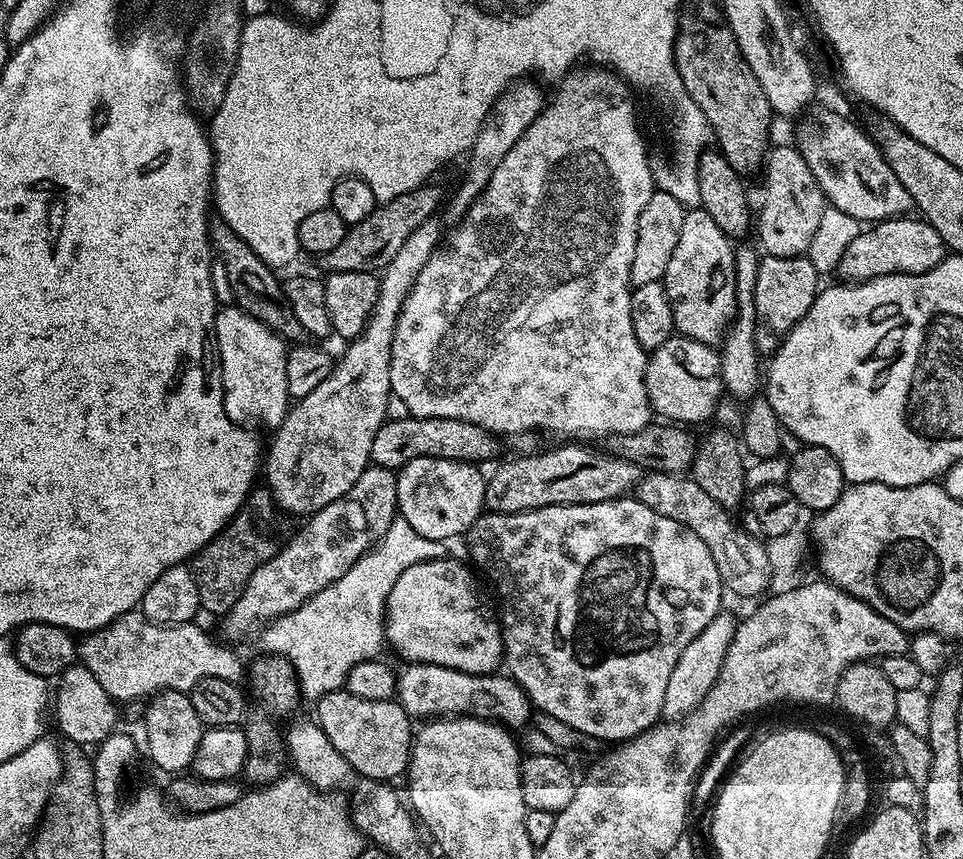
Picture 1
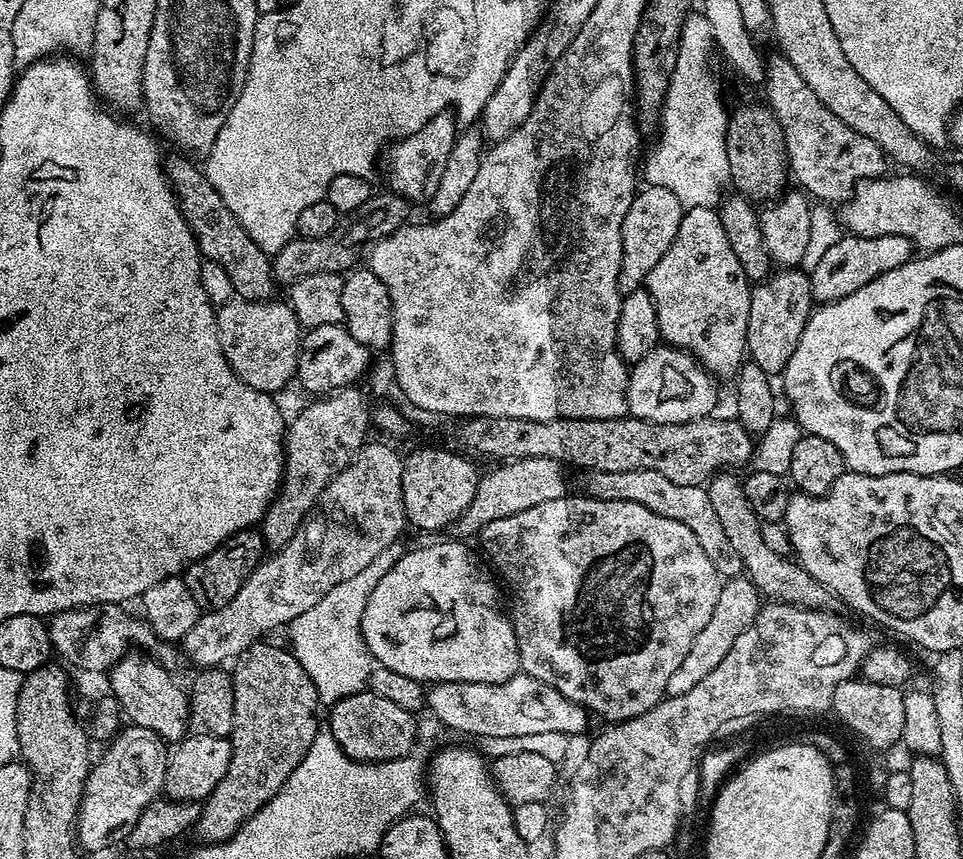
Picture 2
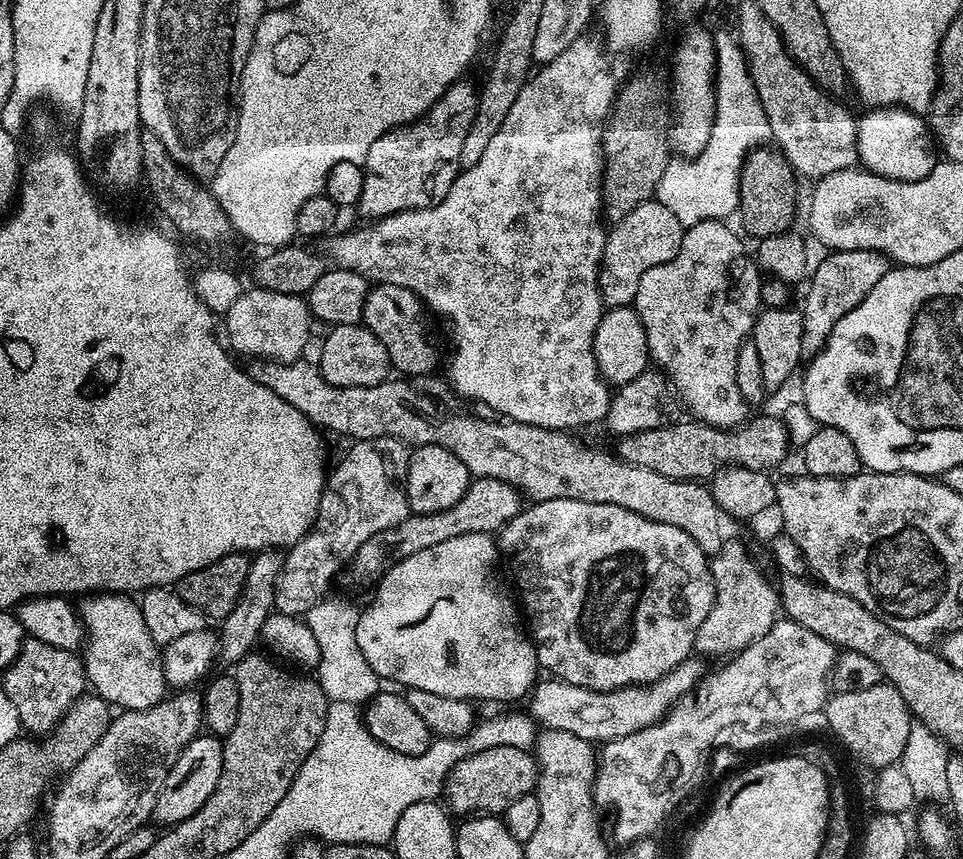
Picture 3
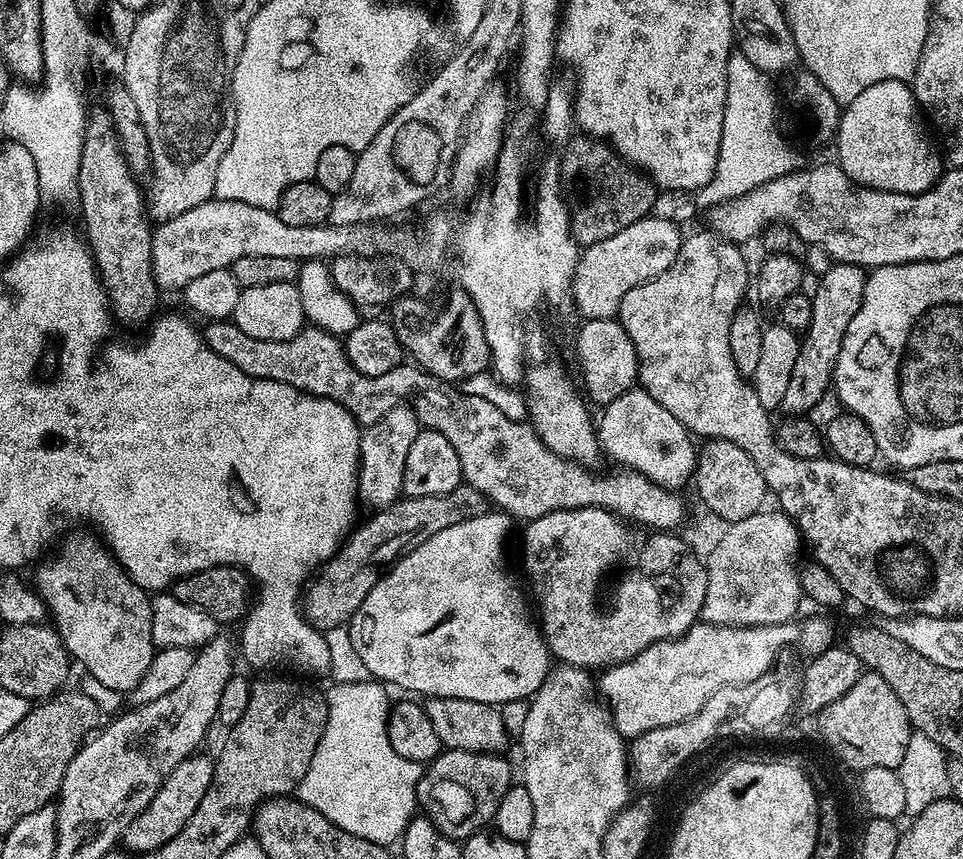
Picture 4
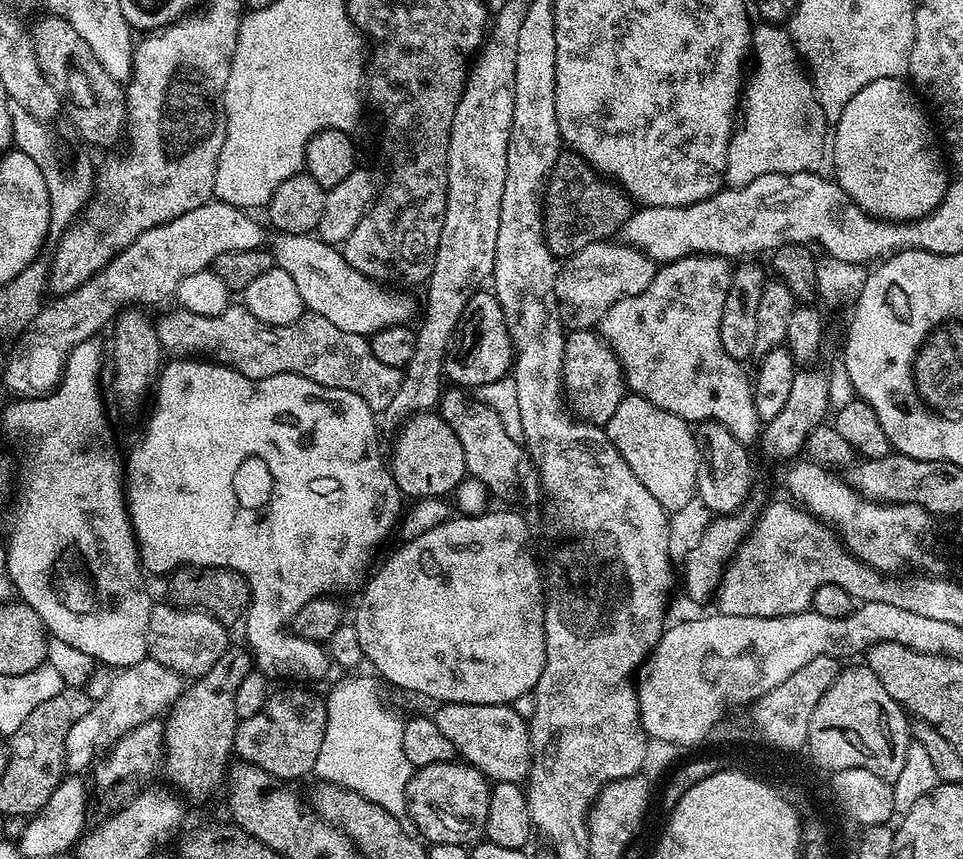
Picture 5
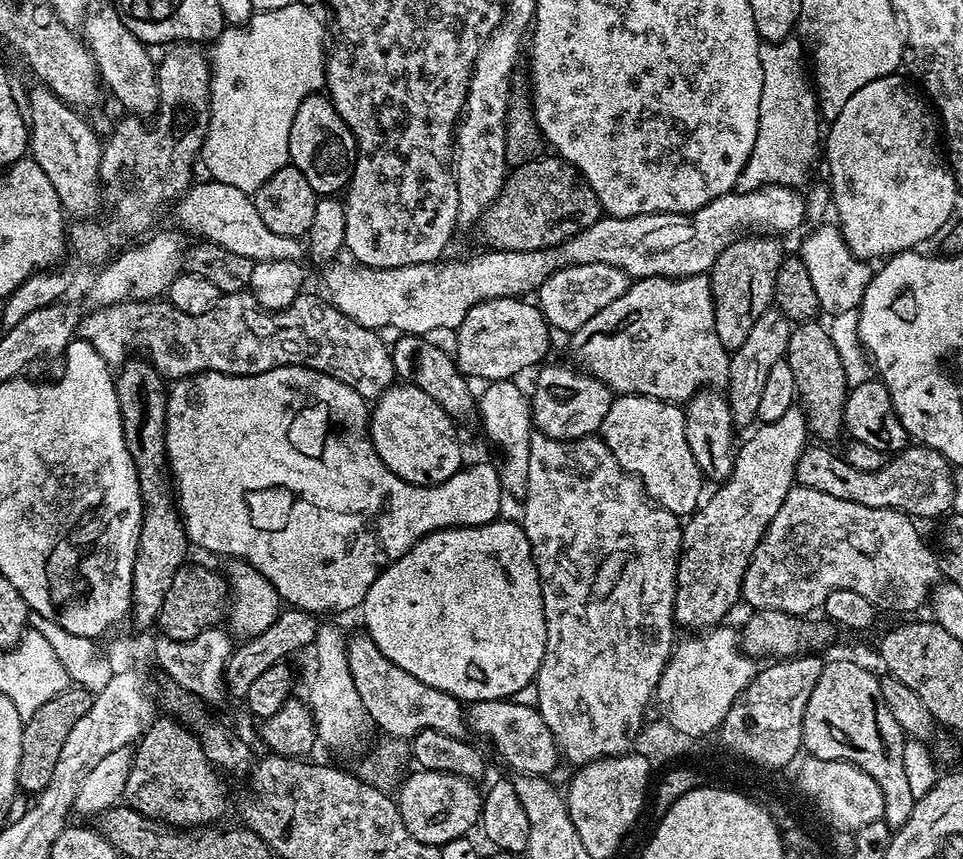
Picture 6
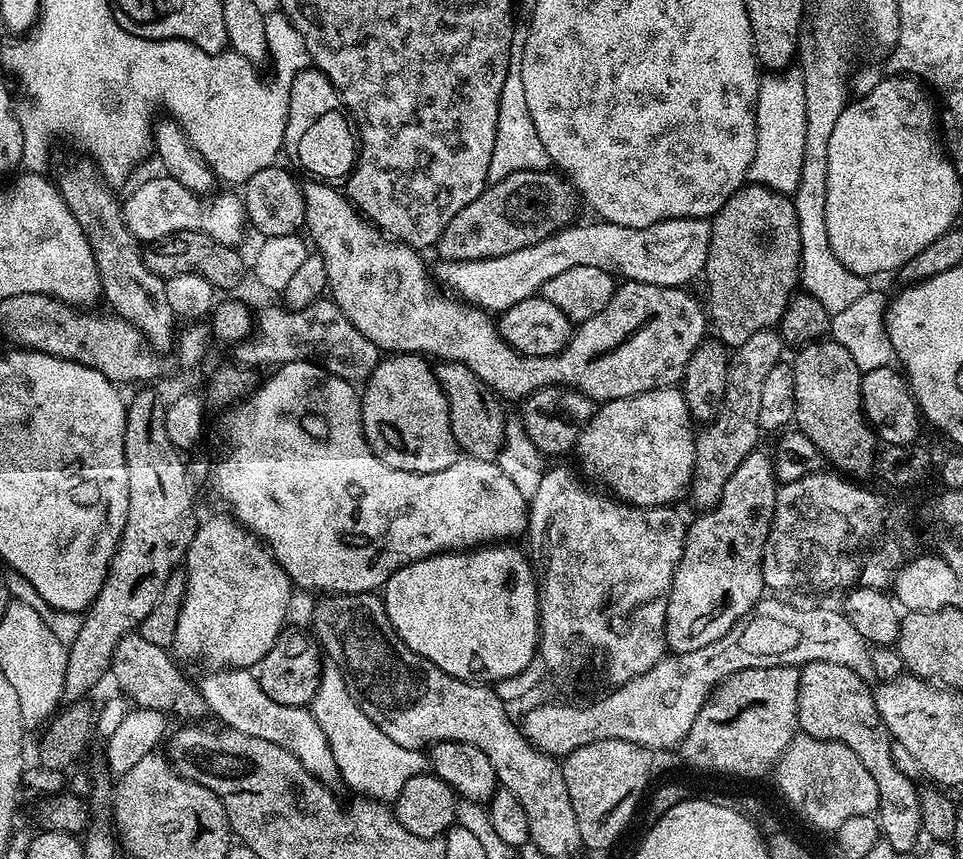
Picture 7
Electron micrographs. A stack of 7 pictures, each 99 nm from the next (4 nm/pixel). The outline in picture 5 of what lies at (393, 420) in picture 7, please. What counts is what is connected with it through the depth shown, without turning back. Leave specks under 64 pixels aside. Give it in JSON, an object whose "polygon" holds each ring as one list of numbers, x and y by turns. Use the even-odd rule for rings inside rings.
{"polygon":[[432,410,417,412,403,428,400,441,392,448,392,456,390,452,390,471,401,493,408,498,447,497,455,493,468,470,466,454,462,450,462,442,458,442,458,434,454,434,448,423]]}

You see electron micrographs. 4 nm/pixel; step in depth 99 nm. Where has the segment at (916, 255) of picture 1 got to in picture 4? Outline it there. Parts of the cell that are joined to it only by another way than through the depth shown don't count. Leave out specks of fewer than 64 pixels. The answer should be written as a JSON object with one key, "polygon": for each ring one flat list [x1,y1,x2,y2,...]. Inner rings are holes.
{"polygon":[[833,263,826,274,822,274,815,281,816,292,811,293,812,313,810,314,810,326,800,336,800,349,798,359,794,361,794,371,790,377,790,383,786,390,786,398,782,398,782,409,789,417,803,417,823,396,829,395,834,384,834,373,838,362,838,350,842,350,842,338,846,338,846,326,850,326,850,321,854,319,854,314,858,314,858,306,862,306,864,297,864,282,866,279,865,269,853,264]]}

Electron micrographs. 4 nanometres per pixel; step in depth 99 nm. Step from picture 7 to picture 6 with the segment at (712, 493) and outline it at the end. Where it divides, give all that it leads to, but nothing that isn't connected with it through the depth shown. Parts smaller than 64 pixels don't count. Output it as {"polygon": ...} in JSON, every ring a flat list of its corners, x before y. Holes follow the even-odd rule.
{"polygon":[[770,307,764,311,762,318,758,318,758,322,754,322,750,334,746,334,746,342,742,342,742,346,738,346,731,353,726,395,732,411,733,425,740,426,756,420,758,401,762,398,766,374,770,374,771,368,787,357,793,327,793,321,785,318,779,308]]}

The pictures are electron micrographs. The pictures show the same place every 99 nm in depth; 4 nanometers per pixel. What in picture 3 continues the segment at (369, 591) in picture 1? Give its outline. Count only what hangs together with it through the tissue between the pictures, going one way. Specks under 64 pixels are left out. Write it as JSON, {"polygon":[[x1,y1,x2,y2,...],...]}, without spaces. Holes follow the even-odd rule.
{"polygon":[[331,596,319,600,306,614,308,628,314,634,314,638,318,638,318,679,329,701,337,700,363,706,382,691,382,678,372,669,370,662,366,662,362,650,358,650,356,631,361,609,355,608,350,601,343,600,340,596]]}

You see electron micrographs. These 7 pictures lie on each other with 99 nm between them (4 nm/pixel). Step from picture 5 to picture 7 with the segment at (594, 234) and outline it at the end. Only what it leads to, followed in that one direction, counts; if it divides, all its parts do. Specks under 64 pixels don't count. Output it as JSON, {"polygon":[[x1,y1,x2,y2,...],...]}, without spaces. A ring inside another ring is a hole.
{"polygon":[[518,170,496,184,489,183,470,206,458,210,438,238,434,252,440,260,502,258,514,250,534,246,577,219,578,193,572,181,556,170]]}

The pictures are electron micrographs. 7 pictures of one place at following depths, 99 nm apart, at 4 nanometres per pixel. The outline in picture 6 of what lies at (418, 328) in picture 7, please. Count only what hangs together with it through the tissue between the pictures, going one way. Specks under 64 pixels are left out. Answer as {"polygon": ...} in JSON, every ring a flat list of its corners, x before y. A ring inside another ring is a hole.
{"polygon":[[646,276,629,283,622,298,610,302,606,310,598,310,586,326,571,333,571,359,583,371,601,380,613,393,625,396,653,396,669,404,683,405,695,392,705,386,724,386,728,383,730,352,718,342,714,326,712,281,702,276]]}

